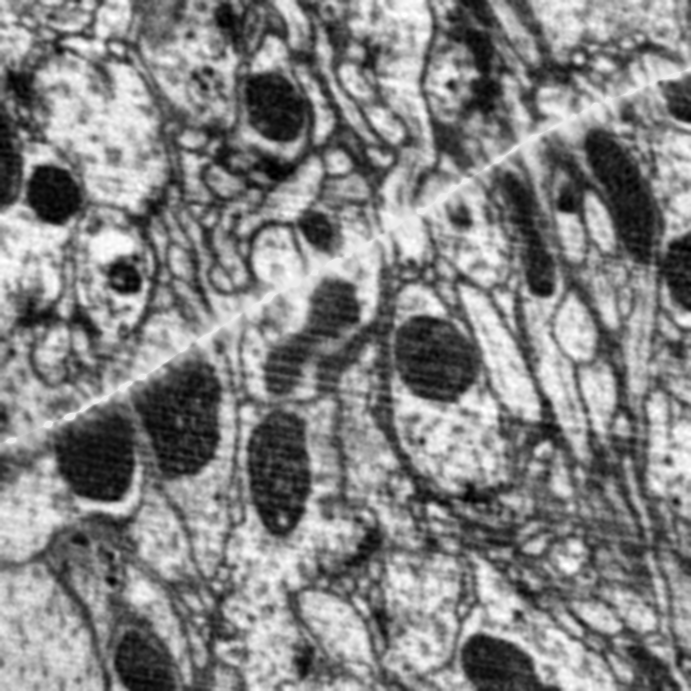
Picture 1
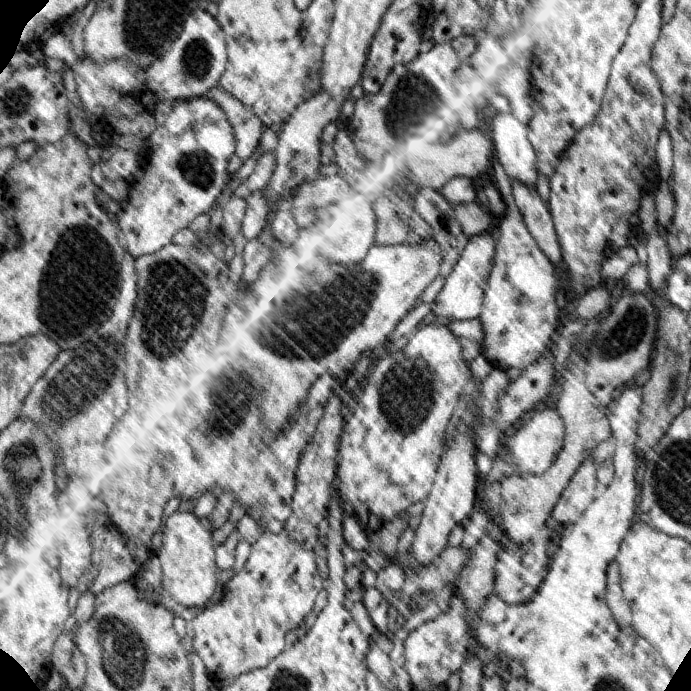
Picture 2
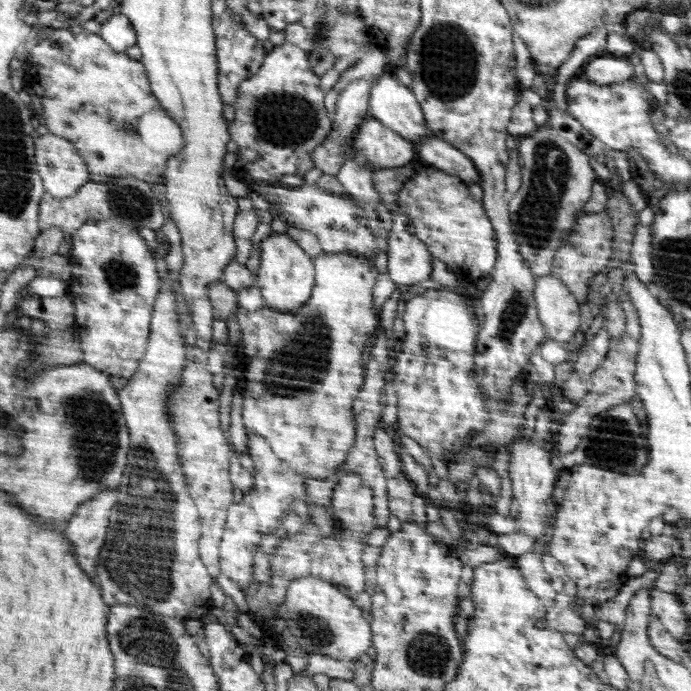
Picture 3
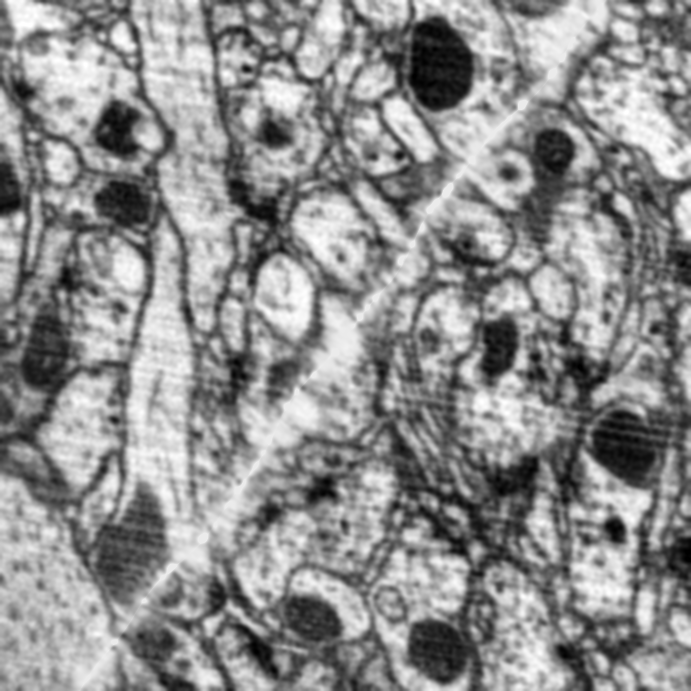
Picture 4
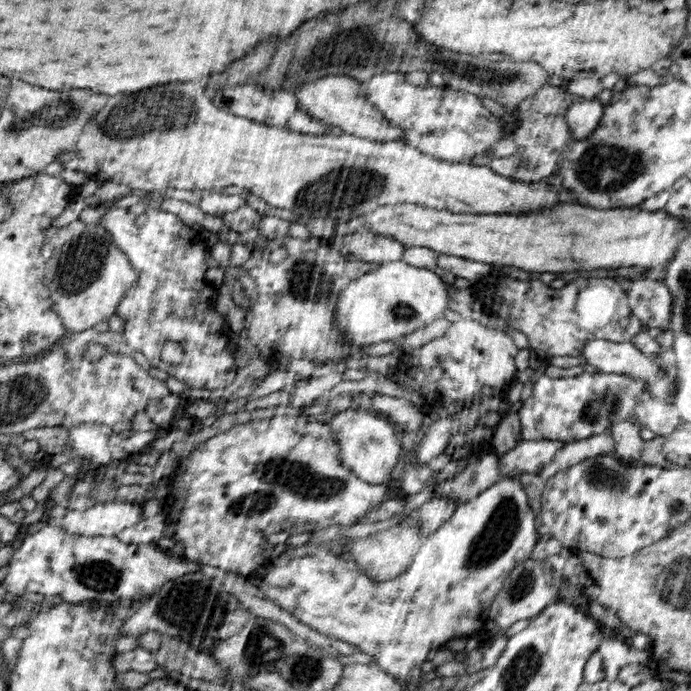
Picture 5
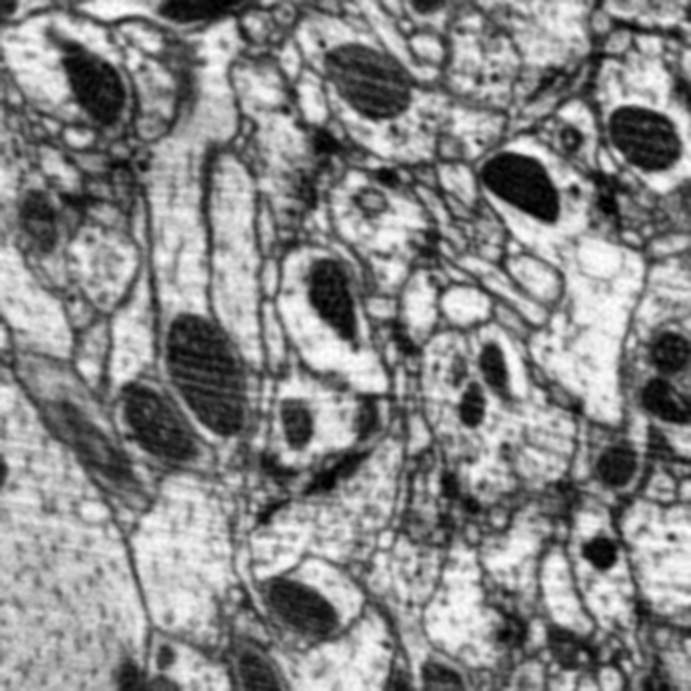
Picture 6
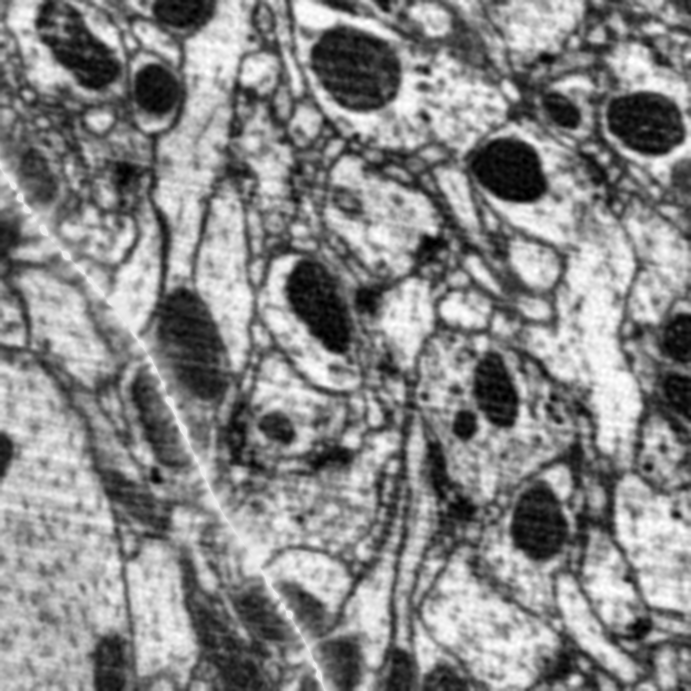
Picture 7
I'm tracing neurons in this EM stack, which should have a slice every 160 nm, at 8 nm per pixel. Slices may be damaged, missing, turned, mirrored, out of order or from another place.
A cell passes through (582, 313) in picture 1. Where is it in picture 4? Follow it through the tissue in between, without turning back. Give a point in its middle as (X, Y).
(555, 292)

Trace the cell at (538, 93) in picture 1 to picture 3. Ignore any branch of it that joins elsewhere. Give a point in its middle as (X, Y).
(607, 70)

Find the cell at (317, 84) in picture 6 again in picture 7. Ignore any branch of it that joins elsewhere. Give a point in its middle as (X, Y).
(306, 126)

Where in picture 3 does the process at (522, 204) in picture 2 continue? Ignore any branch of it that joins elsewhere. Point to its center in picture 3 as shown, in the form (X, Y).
(434, 152)

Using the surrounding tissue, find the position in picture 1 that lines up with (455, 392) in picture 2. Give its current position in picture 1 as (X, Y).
(473, 327)

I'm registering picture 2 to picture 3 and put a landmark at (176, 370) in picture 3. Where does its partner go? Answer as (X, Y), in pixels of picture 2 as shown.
(188, 275)

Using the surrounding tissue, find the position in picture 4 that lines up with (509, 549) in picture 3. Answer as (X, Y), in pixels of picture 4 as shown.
(514, 543)

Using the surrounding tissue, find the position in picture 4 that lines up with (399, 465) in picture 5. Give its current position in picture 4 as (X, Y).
(464, 285)

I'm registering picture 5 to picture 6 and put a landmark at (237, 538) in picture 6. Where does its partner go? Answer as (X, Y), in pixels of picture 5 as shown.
(174, 198)

